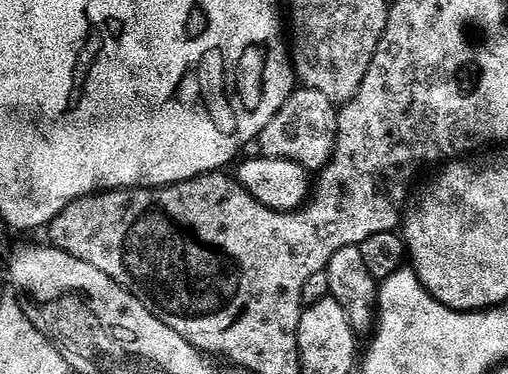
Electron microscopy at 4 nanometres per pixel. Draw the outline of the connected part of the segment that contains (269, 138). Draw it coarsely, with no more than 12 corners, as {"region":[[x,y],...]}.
{"region":[[295,89],[264,128],[261,153],[311,172],[334,156],[339,107]]}

